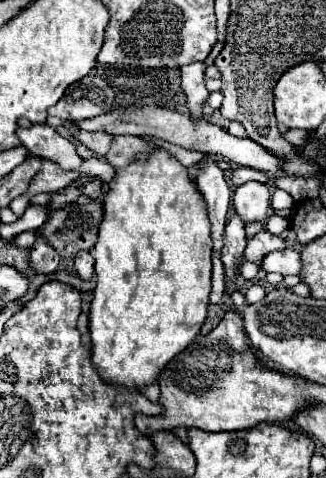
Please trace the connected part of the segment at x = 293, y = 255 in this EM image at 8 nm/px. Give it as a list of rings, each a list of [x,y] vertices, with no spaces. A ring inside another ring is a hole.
[[[283,248],[283,250],[277,250],[277,252],[265,254],[259,268],[265,270],[265,272],[277,272],[277,274],[283,274],[283,276],[299,274],[301,258],[299,258],[299,252]]]

